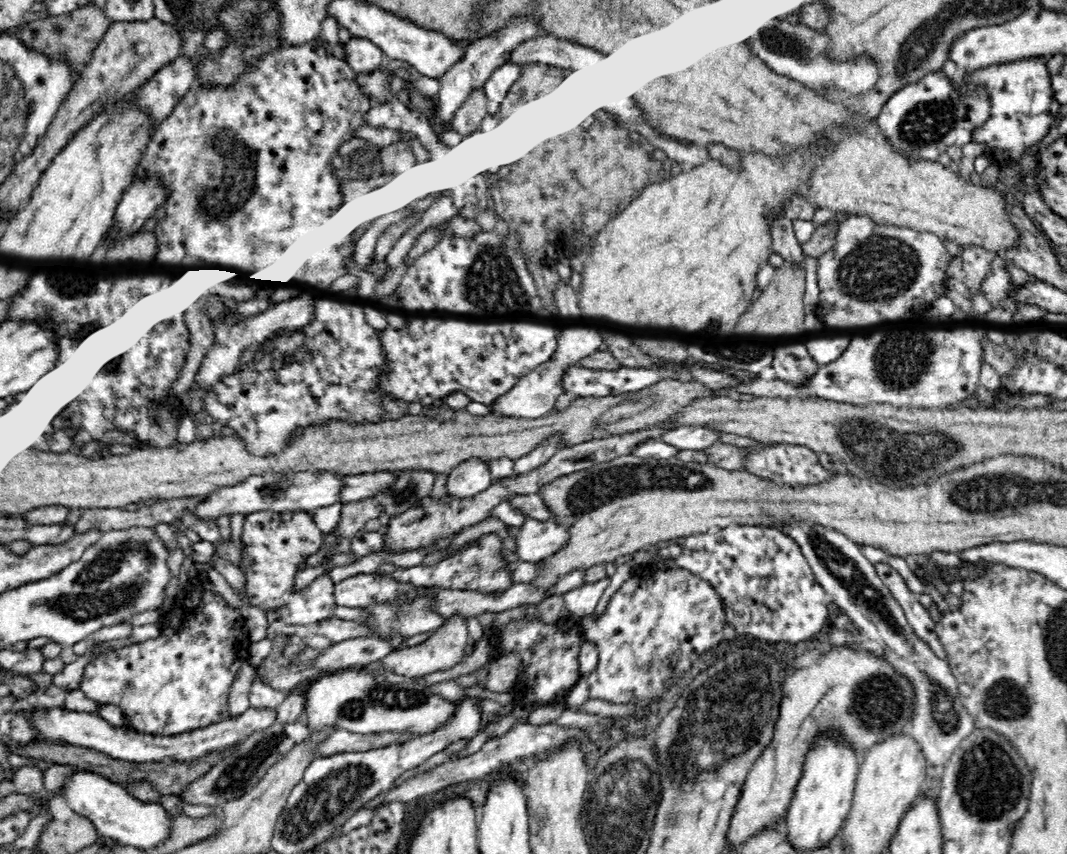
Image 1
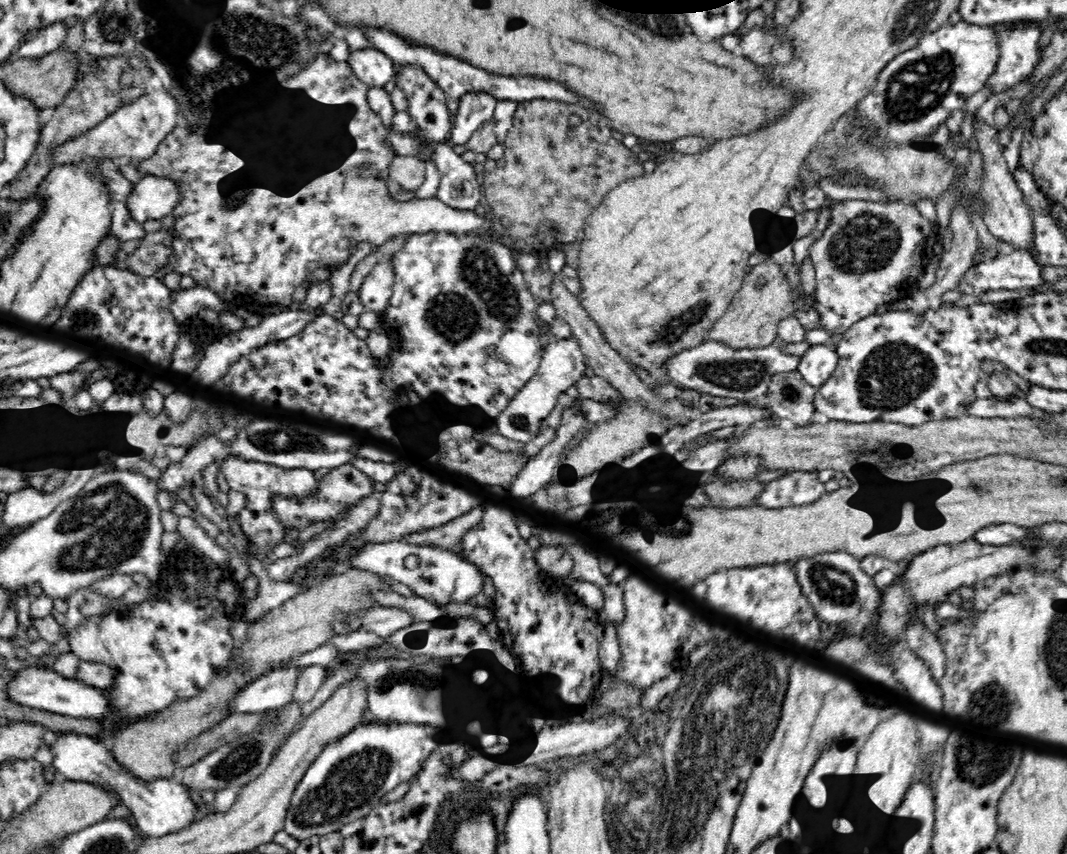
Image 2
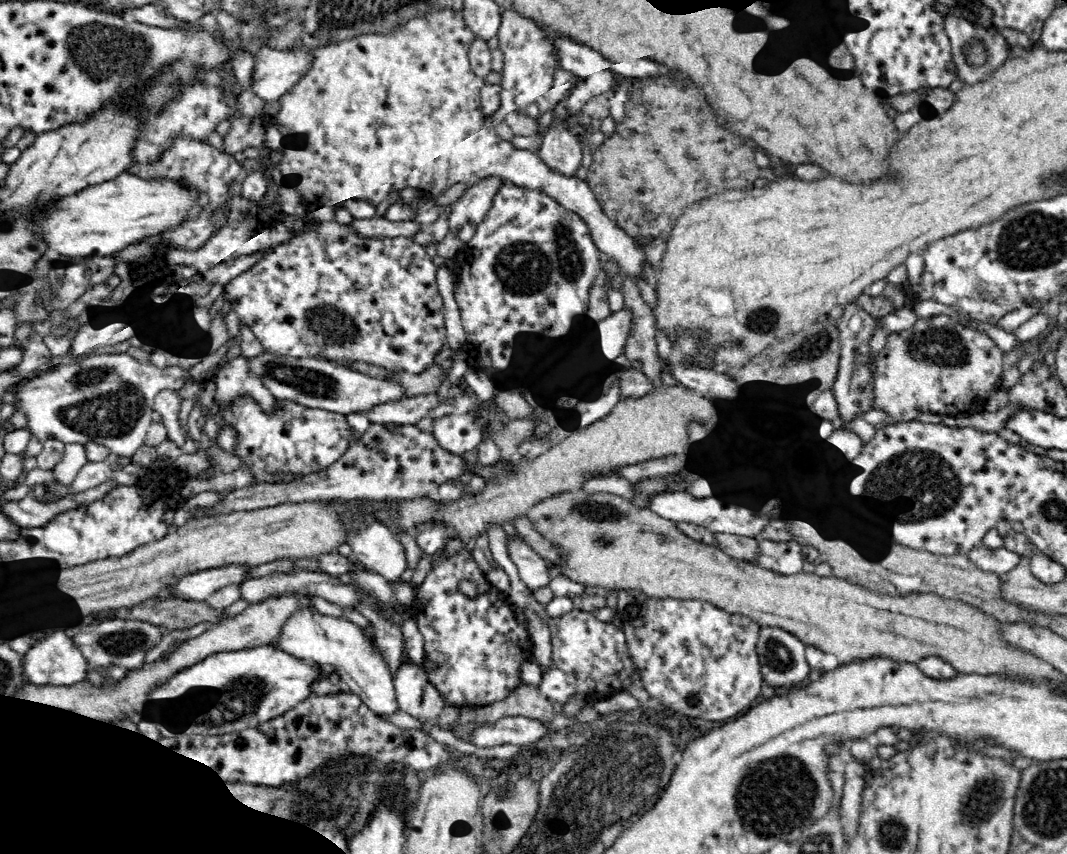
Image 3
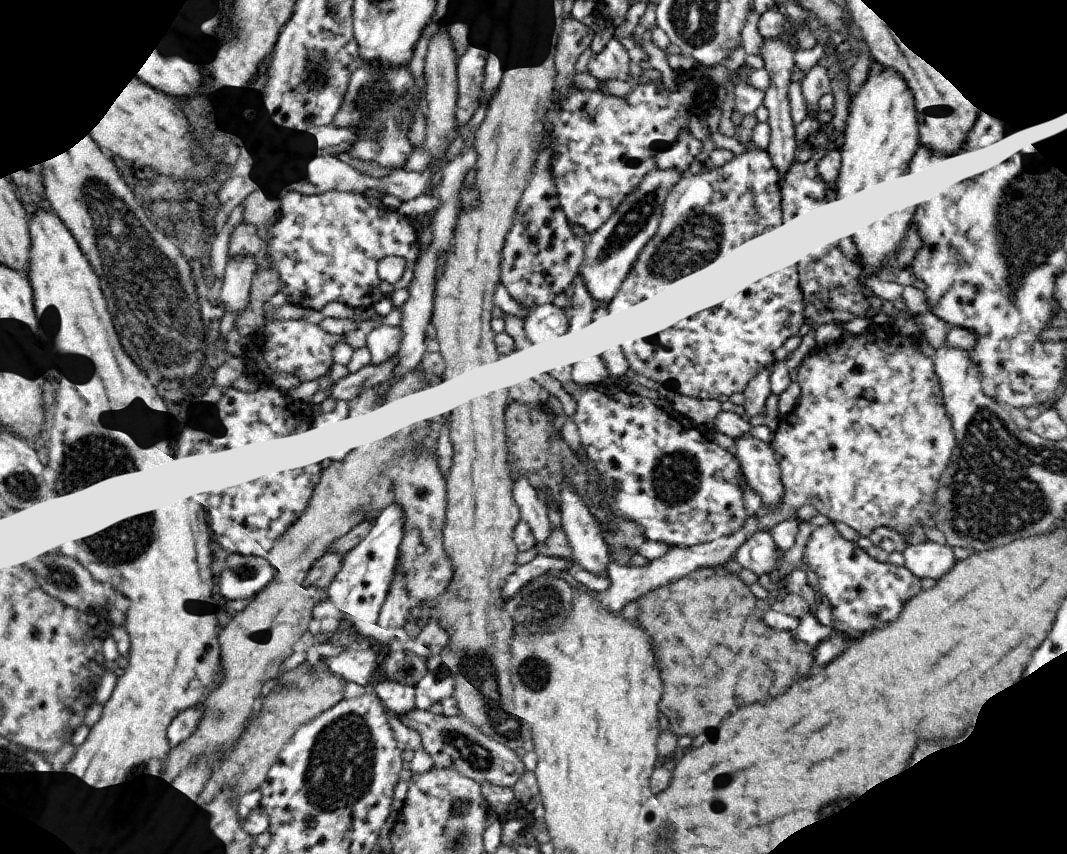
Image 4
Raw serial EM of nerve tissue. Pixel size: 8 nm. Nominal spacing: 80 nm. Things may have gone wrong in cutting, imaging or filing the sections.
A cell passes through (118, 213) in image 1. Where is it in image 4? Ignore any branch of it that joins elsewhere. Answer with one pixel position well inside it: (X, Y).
(1003, 483)

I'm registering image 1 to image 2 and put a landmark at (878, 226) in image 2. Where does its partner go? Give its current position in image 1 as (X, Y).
(893, 247)

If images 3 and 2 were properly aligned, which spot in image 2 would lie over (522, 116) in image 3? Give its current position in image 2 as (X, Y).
(415, 170)

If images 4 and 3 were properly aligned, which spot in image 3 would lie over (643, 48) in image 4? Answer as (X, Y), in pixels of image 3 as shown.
(172, 445)

